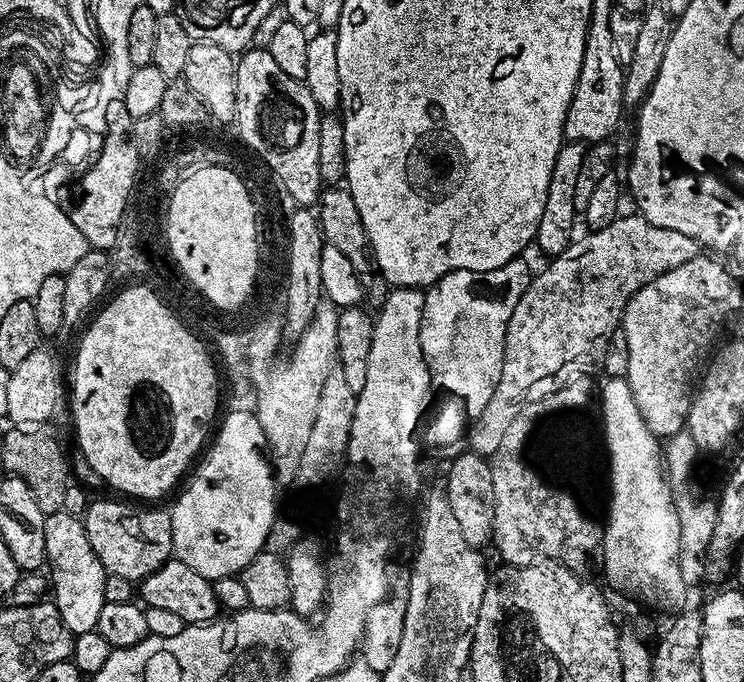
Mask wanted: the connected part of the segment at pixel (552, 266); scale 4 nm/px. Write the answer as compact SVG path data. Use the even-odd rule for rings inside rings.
M621 214L610 226L597 232L589 231L588 236L573 239L566 251L547 261L548 265L540 273L533 275L526 289L520 296L518 306L514 306L514 314L510 314L510 322L506 326L504 339L504 361L502 374L498 378L498 386L494 386L494 394L490 394L490 402L486 402L486 410L473 421L466 437L471 451L485 458L492 458L506 442L506 433L515 420L521 419L520 407L532 396L532 391L540 384L540 396L549 396L557 388L564 387L574 376L587 376L601 367L606 350L606 342L610 342L610 334L621 327L624 311L630 298L642 286L654 282L666 270L674 266L682 266L682 262L690 262L690 258L701 255L701 245L694 238L686 238L686 234L678 234L678 230L666 230L662 226L654 226L639 214Z

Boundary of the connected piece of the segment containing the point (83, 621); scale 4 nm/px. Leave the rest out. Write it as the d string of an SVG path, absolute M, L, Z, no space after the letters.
M65 510L63 512L56 512L52 516L44 517L46 554L48 555L46 568L47 571L52 571L52 580L50 576L50 596L52 592L53 597L51 596L51 599L55 603L66 630L70 630L73 637L77 637L87 632L96 631L98 614L102 614L102 606L106 602L106 595L104 596L106 573L102 562L98 558L98 554L94 554L94 546L90 546L90 538L86 538L83 519L79 515L71 516L70 512Z

